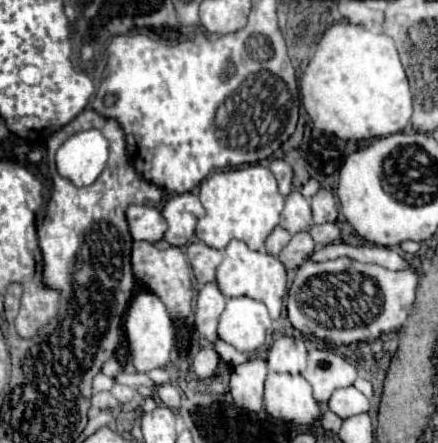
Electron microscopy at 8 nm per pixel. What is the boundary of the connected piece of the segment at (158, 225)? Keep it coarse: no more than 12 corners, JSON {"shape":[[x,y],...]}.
{"shape":[[156,207],[126,211],[132,239],[158,243],[166,223]]}

